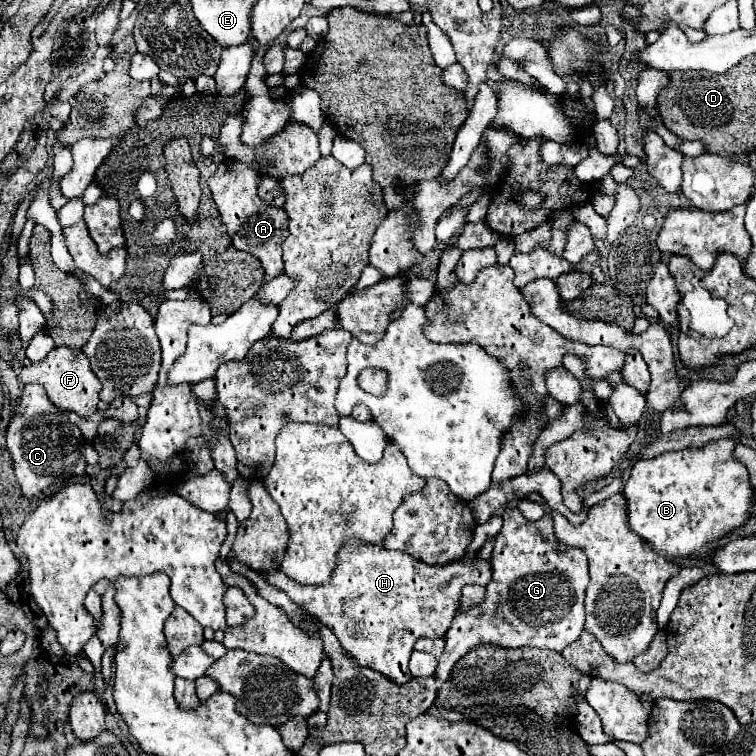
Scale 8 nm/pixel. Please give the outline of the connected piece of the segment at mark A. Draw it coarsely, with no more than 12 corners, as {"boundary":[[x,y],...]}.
{"boundary":[[226,160],[208,186],[232,246],[270,278],[284,272],[284,208],[258,198],[256,172]]}

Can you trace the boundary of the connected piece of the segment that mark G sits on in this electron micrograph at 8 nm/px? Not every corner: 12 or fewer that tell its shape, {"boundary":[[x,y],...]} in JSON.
{"boundary":[[506,508],[486,596],[436,678],[482,640],[562,652],[584,630],[586,554]]}

